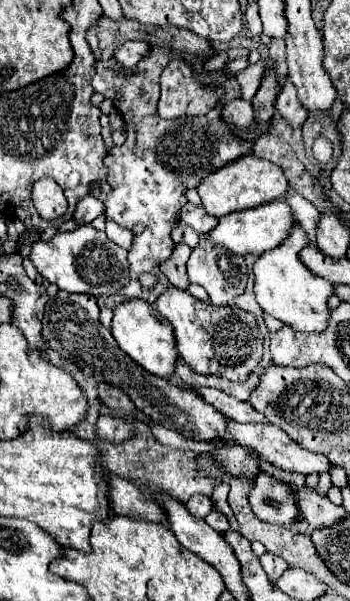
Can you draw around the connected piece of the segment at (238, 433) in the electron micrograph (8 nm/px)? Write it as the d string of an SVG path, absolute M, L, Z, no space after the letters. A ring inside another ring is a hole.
M231 422L231 438L245 446L251 448L261 460L267 460L271 466L287 470L287 472L297 472L297 474L323 474L331 470L331 462L323 456L323 454L315 454L309 452L305 448L299 448L291 438L287 438L287 434L283 434L283 430L271 426L271 424L237 424Z

